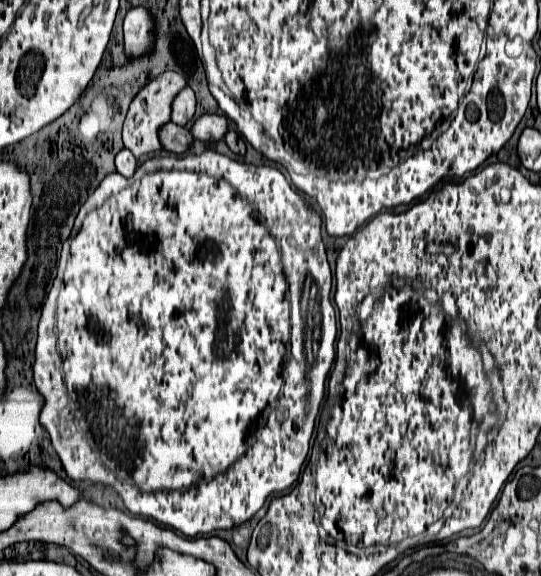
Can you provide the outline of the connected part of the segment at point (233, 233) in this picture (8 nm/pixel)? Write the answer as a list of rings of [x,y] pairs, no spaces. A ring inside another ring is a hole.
[[[213,150],[201,156],[149,158],[137,168],[133,178],[123,178],[115,172],[89,195],[76,216],[69,238],[62,244],[61,259],[62,256],[66,256],[66,262],[60,260],[57,277],[41,306],[33,379],[45,398],[41,424],[47,428],[53,448],[71,480],[101,482],[105,489],[111,488],[121,494],[131,514],[153,518],[185,536],[231,530],[247,522],[265,504],[269,494],[283,492],[297,482],[325,394],[325,380],[335,360],[333,344],[337,338],[337,320],[331,304],[331,268],[321,240],[321,218],[309,210],[301,194],[277,168],[243,164]],[[303,298],[307,300],[307,322],[299,320]]]

